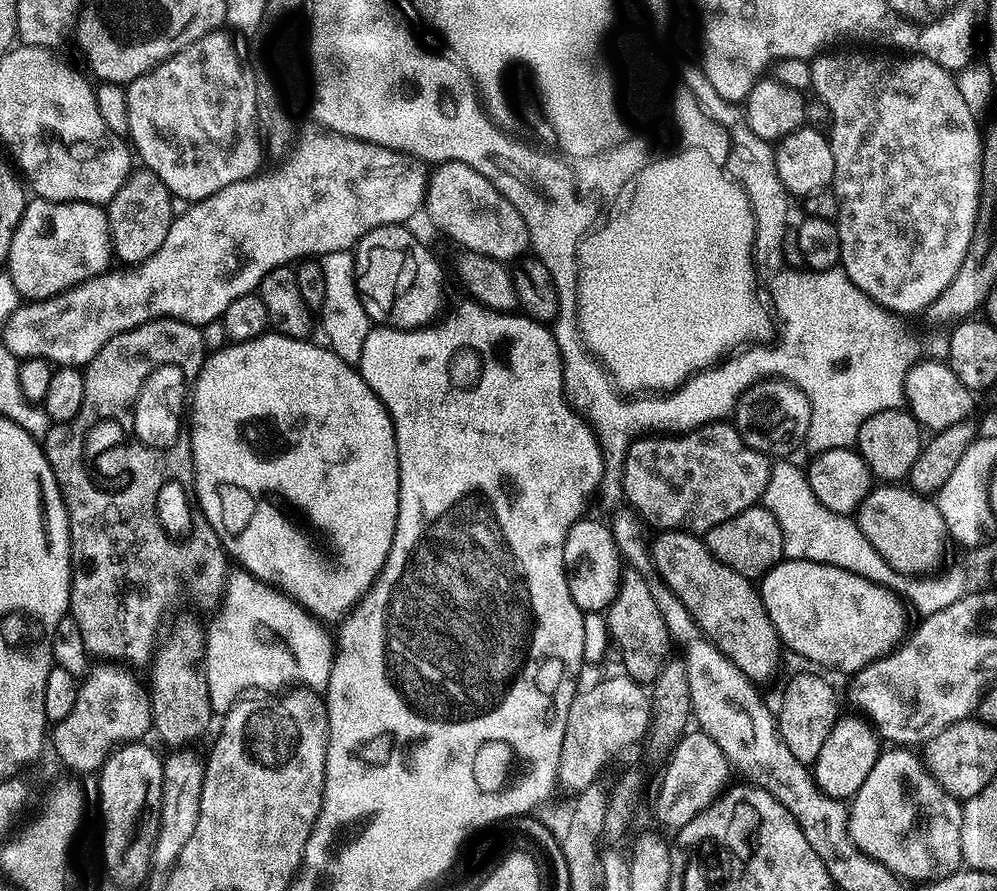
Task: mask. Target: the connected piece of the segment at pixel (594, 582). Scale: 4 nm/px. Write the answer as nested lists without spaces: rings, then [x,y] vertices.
[[[581,518],[566,534],[564,543],[564,573],[570,586],[570,598],[585,612],[604,612],[620,583],[622,557],[616,550],[612,529],[600,520]]]

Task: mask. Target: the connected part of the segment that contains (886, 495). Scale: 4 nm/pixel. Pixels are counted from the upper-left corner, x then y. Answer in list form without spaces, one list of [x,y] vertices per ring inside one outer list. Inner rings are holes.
[[[884,482],[873,487],[854,513],[856,525],[866,534],[870,546],[882,554],[882,558],[895,572],[904,576],[920,576],[927,573],[940,560],[944,542],[949,541],[947,526],[939,512],[935,499],[921,494],[911,487],[896,482]]]

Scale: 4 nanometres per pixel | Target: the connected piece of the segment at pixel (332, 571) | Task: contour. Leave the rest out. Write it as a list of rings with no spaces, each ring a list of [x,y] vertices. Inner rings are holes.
[[[265,334],[253,340],[229,342],[211,353],[200,367],[200,373],[190,393],[192,408],[192,442],[190,440],[190,472],[196,475],[194,500],[201,517],[208,520],[217,532],[223,551],[237,560],[239,567],[257,579],[279,589],[291,597],[320,622],[343,621],[367,595],[384,564],[388,561],[394,530],[398,522],[400,497],[400,467],[396,428],[388,408],[370,390],[359,371],[348,364],[323,343],[312,344],[311,339],[295,340],[279,334]]]

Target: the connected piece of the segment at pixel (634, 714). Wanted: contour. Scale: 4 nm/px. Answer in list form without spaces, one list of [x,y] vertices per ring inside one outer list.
[[[627,674],[620,676],[608,676],[605,680],[597,682],[593,688],[577,691],[572,700],[570,714],[566,718],[566,734],[560,751],[560,771],[558,780],[561,785],[573,788],[573,793],[580,793],[584,787],[590,786],[596,781],[596,777],[605,771],[607,762],[611,756],[619,754],[623,748],[636,744],[648,735],[648,726],[652,723],[652,701],[645,685],[641,681],[632,679]]]

